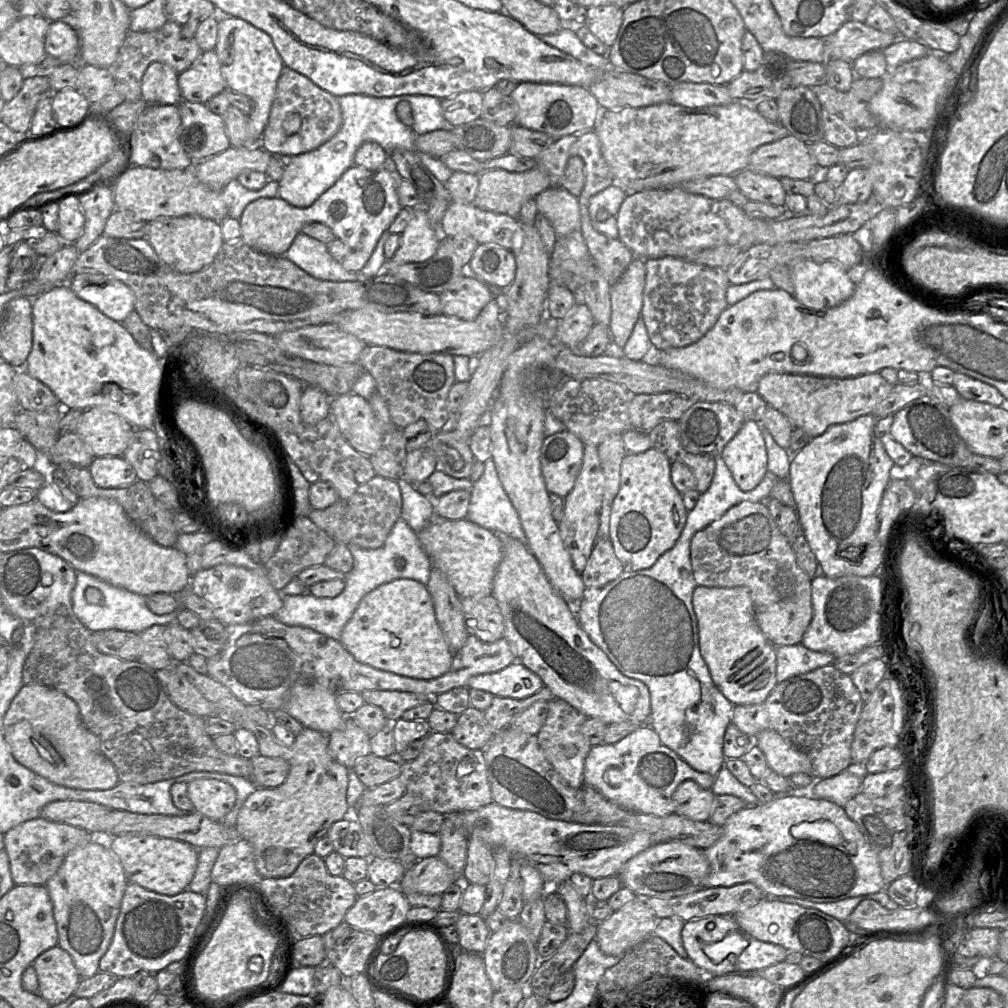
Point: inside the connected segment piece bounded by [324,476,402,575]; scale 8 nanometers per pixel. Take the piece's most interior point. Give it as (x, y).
(374, 508)

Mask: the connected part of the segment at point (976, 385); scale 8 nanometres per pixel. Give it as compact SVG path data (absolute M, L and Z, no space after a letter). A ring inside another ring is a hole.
M959 372L954 373L953 386L962 399L997 407L1000 407L1005 399L997 388Z

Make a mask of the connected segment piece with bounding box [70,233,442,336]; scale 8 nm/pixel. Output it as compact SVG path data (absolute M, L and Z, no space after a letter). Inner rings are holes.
M102 235L85 251L79 253L70 272L72 277L83 273L99 273L125 283L135 296L135 310L142 321L158 331L172 331L192 327L195 334L226 336L232 332L258 332L277 336L285 331L308 325L332 323L333 316L346 311L373 309L384 313L409 312L423 316L441 315L440 296L425 292L386 272L366 280L335 282L312 277L285 256L267 255L254 250L239 239L224 242L213 262L193 273L179 273L171 269L157 255L146 238L126 239Z

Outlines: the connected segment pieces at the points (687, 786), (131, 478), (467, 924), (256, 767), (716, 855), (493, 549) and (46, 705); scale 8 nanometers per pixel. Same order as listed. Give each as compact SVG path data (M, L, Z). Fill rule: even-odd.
M686 780L673 793L674 814L693 821L708 821L714 800L715 795L710 789L703 789L694 781Z
M123 456L95 457L88 469L101 488L125 487L138 480L135 469Z
M462 913L455 925L459 944L471 952L483 954L491 933L485 919L480 914Z
M258 754L251 758L253 773L251 781L257 788L274 788L280 786L287 778L290 765L280 757L267 757Z
M790 792L776 795L776 797L769 803L747 805L747 807L731 815L722 826L722 829L723 834L720 839L714 845L704 850L710 863L710 871L701 882L701 887L703 888L717 886L729 887L736 884L750 882L758 886L765 895L792 896L816 903L836 902L846 898L877 893L886 888L877 854L871 848L856 823L853 822L845 813L843 807L832 801L813 798L802 792Z
M435 517L417 538L431 560L432 566L441 570L460 598L491 595L494 577L503 557L500 536L466 518L459 520Z
M22 685L5 713L3 732L15 760L54 784L107 790L119 783L115 766L103 754L98 737L84 725L77 704L57 689Z

